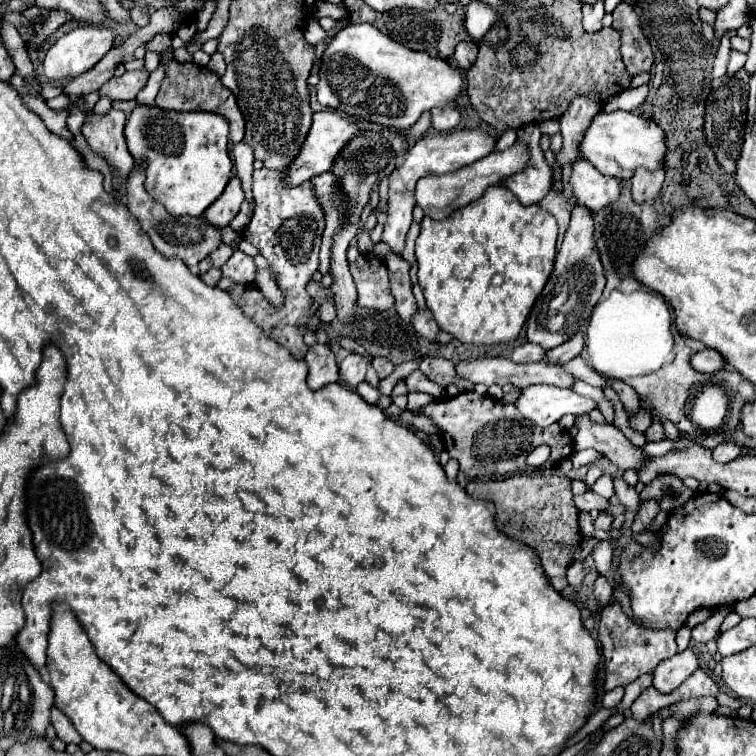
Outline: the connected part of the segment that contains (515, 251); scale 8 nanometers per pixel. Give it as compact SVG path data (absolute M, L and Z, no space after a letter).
M504 185L489 187L480 199L456 209L444 221L424 217L416 239L418 285L424 291L428 309L442 331L472 345L492 345L514 341L532 309L536 297L548 281L556 257L558 225L540 205L522 205Z

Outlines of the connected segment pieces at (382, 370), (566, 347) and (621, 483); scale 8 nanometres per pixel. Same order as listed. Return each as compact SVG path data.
M384 357L374 358L372 361L372 366L376 370L380 379L384 379L389 376L395 369L395 366L387 359L384 359Z
M578 331L578 333L576 333L572 339L568 339L566 343L550 349L550 351L548 351L548 357L554 359L554 361L558 361L558 363L566 363L566 361L570 361L572 357L580 355L582 347L584 347L584 331Z
M616 477L616 479L614 479L614 491L616 491L618 499L622 501L622 505L626 507L626 511L628 511L628 513L636 515L636 513L640 511L642 501L640 501L640 497L638 497L636 489L634 489L634 487L630 487L622 477Z

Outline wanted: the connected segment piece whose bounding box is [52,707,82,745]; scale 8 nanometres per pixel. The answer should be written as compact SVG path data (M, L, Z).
M52 707L52 725L56 729L58 739L62 739L64 743L76 743L76 745L82 743L80 733L74 729L74 725L68 721L68 717L62 711L58 711L56 707Z

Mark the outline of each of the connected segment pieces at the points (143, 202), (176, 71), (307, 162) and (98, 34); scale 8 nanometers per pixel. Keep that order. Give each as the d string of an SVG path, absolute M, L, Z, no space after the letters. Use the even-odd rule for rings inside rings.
M132 169L128 177L128 195L126 195L126 207L130 213L138 219L142 231L150 237L154 249L162 253L164 257L178 257L182 259L190 269L196 269L196 265L208 257L212 251L216 251L222 245L222 229L208 223L202 215L200 217L174 217L170 215L162 205L158 205L146 191L144 191L144 171Z
M170 61L166 67L166 77L156 97L156 105L166 111L212 111L224 115L230 121L230 141L240 143L244 139L244 117L234 101L234 95L220 83L220 77L208 67L200 67L196 63Z
M320 111L320 113L314 113L314 119L312 119L312 127L306 135L306 141L300 149L300 153L292 159L292 163L286 167L286 171L282 173L282 181L290 187L296 187L296 185L302 185L304 181L316 177L316 175L322 175L330 169L334 157L340 153L340 149L346 145L346 141L350 137L354 137L358 131L356 123L350 121L350 117L338 113L338 111Z
M84 25L78 27L66 35L62 35L46 53L44 59L44 75L48 81L64 81L64 79L74 79L88 69L92 69L112 47L116 33L106 27L94 27L94 25Z

